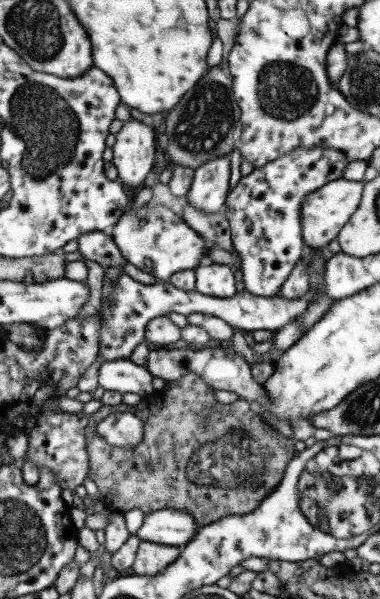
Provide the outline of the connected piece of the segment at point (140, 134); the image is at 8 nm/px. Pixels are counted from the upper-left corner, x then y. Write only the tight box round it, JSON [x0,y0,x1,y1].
[111,119,156,194]

